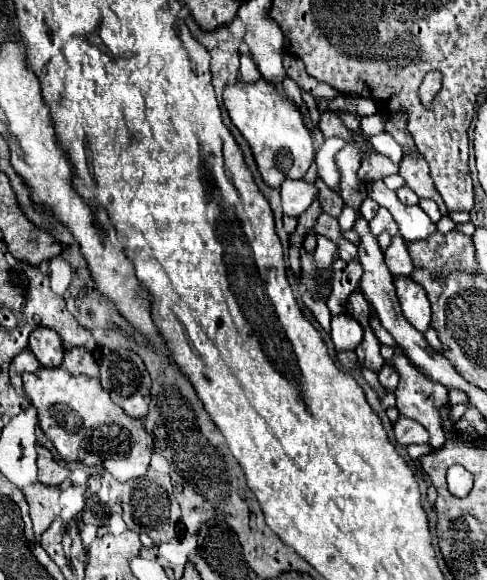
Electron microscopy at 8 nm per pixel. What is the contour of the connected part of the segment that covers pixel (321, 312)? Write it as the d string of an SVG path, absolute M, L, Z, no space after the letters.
M304 293L302 301L304 301L304 305L314 313L314 317L316 317L316 321L322 325L322 329L324 329L326 333L330 333L330 319L332 319L332 315L330 315L328 307L326 307L324 303L320 303L320 301L316 303L308 293Z

